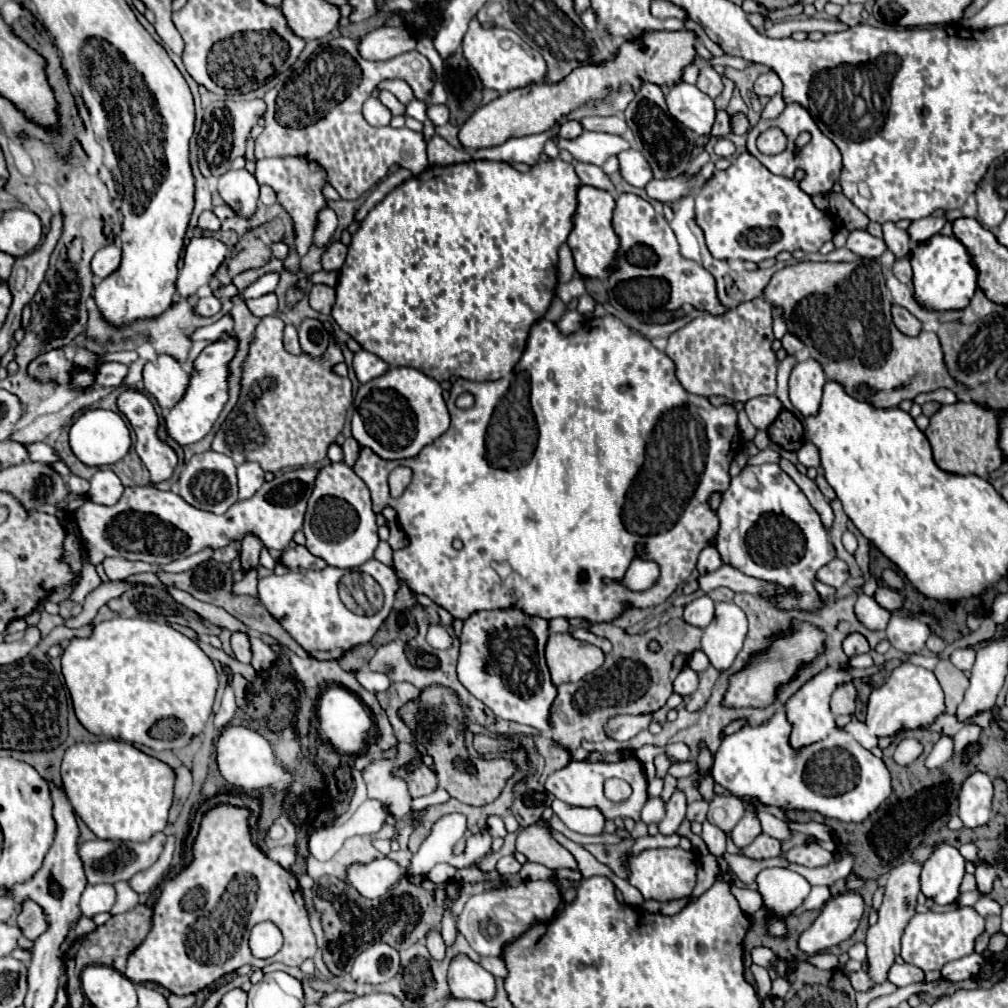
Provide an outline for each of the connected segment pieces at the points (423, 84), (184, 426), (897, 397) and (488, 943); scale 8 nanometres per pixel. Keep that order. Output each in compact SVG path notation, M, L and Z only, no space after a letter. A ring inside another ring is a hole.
M331 39L319 45L305 65L293 71L291 79L279 79L279 83L265 93L265 131L257 137L255 155L257 159L303 157L315 161L327 173L327 183L333 185L343 199L361 197L387 175L391 165L405 167L413 175L419 175L427 167L423 135L407 127L371 127L361 113L361 105L385 79L407 81L415 99L425 101L433 87L431 75L429 59L417 50L389 61L363 61L363 57L359 57L359 39Z
M223 333L219 339L215 339L213 343L209 343L193 361L193 371L191 371L191 381L187 385L187 393L183 395L183 399L165 413L165 427L167 433L179 443L179 445L187 445L187 443L195 443L199 439L203 439L215 419L219 417L225 401L229 399L229 385L227 385L227 377L229 377L229 363L237 353L237 339L231 333Z
M859 259L853 263L795 263L777 271L763 297L783 311L787 331L801 339L809 349L809 357L819 361L827 381L839 381L849 397L857 401L871 401L879 409L897 407L905 399L915 399L919 393L935 391L939 387L957 387L943 363L943 351L935 333L921 331L917 337L901 333L891 319L891 299L885 293L885 279L881 271L871 271L869 263Z
M523 881L517 887L501 885L495 891L487 891L471 897L463 913L457 917L457 929L465 935L469 945L481 957L501 955L505 945L513 943L535 923L547 923L555 915L559 901L561 901L561 895L555 883L549 883L549 881Z

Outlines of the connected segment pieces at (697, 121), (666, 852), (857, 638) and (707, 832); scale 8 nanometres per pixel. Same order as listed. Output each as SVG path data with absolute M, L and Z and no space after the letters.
M677 83L667 95L667 107L671 115L695 131L697 135L707 135L715 123L715 105L697 85Z
M681 847L675 849L647 849L637 857L629 855L629 883L641 891L645 899L655 901L673 901L689 897L695 887L697 875L697 855Z
M851 633L851 635L843 641L843 651L845 651L847 659L851 659L851 657L855 657L855 655L867 653L867 651L869 651L869 643L867 643L867 639L865 639L861 633Z
M703 821L703 833L701 833L701 837L703 837L709 853L717 859L719 867L723 869L723 865L725 865L725 861L723 861L723 855L725 855L725 833L719 827L711 825L709 821Z

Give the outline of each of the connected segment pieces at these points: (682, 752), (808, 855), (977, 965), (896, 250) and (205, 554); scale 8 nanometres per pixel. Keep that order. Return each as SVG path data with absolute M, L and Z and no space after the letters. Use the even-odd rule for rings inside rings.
M671 743L665 747L665 753L679 759L679 761L685 761L689 757L689 749L683 745L683 743Z
M801 845L801 847L793 847L787 853L787 859L801 863L805 867L821 867L821 865L831 863L833 855L825 849L821 849L819 845Z
M971 953L967 957L961 957L957 961L951 961L947 963L941 973L943 973L943 979L947 981L965 981L965 979L973 979L979 969L981 969L981 963L983 963L983 957L979 953Z
M883 223L883 241L895 259L905 259L911 251L907 231L895 227L895 223Z
M207 548L200 553L188 557L181 557L181 559L172 561L169 564L158 565L157 571L179 573L195 569L201 563L209 561L213 555L213 551L213 549Z

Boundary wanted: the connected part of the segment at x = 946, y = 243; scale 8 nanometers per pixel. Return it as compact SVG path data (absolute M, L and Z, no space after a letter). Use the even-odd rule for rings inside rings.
M937 233L935 237L917 243L909 259L913 265L915 299L923 307L933 311L945 311L945 309L963 309L969 305L977 289L977 269L965 245L957 237L947 237Z

